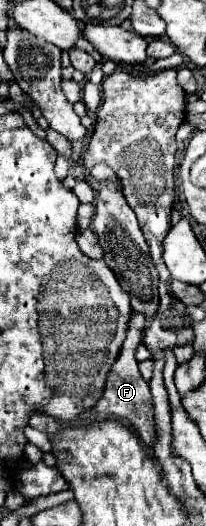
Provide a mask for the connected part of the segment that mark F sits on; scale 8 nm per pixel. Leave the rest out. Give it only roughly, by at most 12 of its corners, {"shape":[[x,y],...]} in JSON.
{"shape":[[134,312],[96,410],[154,442],[152,398],[134,358],[146,318]]}

